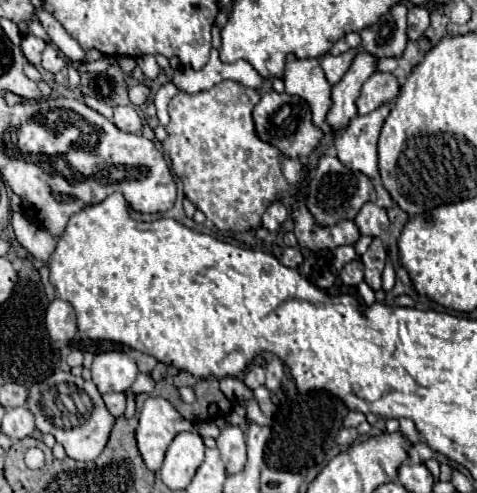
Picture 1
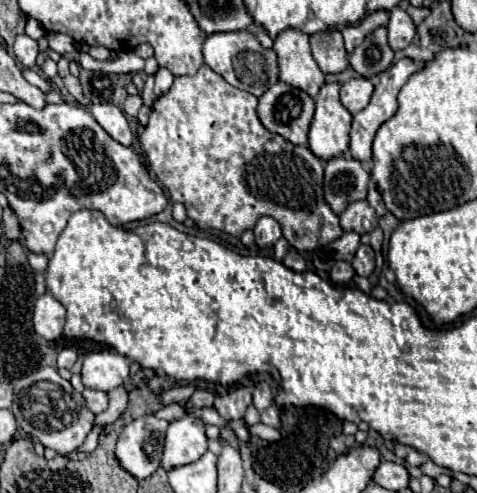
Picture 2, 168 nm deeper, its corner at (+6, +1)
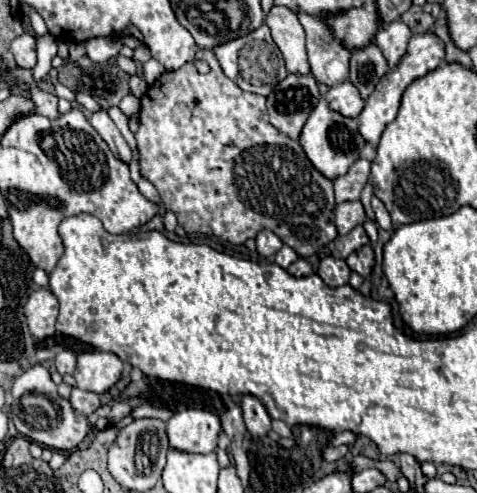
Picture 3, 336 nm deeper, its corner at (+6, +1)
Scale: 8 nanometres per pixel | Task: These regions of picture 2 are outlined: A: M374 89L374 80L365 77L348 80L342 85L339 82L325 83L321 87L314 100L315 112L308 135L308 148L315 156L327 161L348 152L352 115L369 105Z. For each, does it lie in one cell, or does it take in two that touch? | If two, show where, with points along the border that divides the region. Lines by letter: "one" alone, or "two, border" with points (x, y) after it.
A: two, border (341, 85), (339, 91), (340, 101), (352, 114)

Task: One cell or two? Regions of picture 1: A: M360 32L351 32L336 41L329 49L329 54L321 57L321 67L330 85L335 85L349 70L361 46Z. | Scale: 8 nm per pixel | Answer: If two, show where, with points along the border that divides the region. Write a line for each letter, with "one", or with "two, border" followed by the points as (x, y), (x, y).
A: two, border (358, 49), (354, 47), (336, 55), (329, 54)

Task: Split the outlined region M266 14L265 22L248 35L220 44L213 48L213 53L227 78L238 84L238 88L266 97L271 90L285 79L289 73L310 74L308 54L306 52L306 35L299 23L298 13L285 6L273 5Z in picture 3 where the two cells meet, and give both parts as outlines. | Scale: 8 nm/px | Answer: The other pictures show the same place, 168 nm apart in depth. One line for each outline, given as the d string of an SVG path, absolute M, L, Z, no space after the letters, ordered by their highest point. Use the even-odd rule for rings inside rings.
M273 5L268 13L264 23L270 28L273 42L282 52L287 71L310 74L306 35L299 23L298 13L280 5Z
M264 24L248 35L220 44L213 53L227 78L238 84L238 88L266 97L271 90L289 75L282 52L270 34L270 28Z

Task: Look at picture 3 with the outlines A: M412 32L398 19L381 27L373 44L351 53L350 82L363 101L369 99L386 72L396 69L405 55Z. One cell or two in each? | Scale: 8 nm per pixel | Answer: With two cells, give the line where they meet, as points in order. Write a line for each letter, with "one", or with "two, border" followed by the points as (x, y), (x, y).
A: two, border (374, 43), (380, 50), (389, 69)

